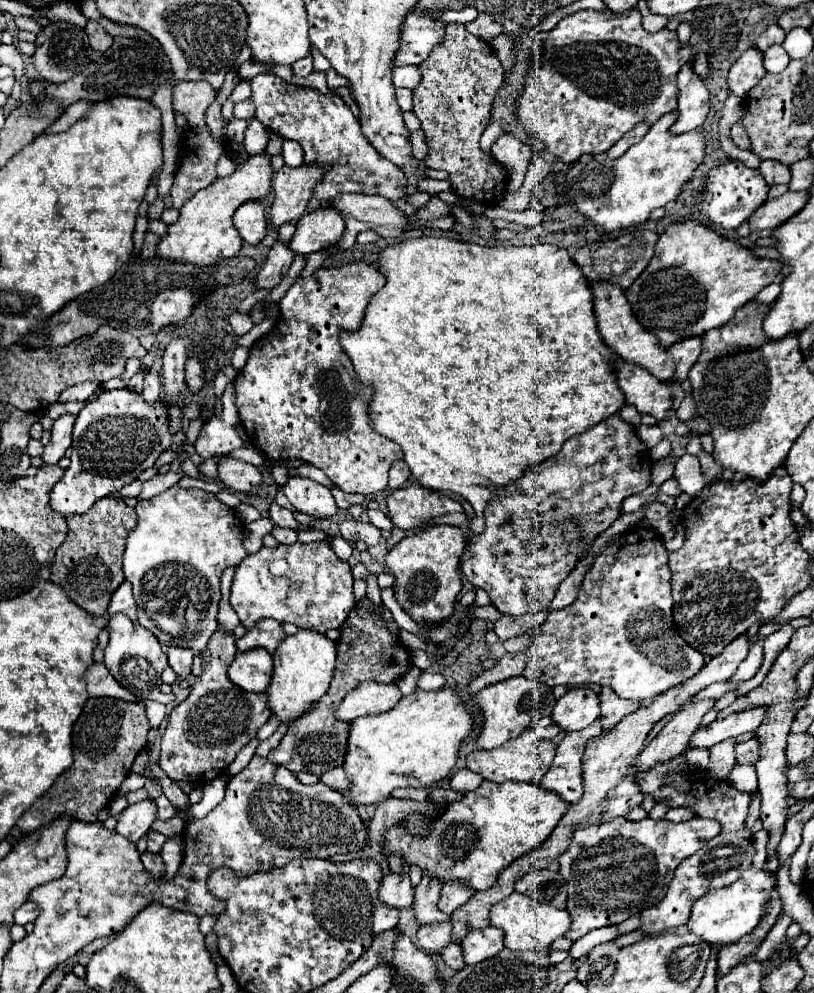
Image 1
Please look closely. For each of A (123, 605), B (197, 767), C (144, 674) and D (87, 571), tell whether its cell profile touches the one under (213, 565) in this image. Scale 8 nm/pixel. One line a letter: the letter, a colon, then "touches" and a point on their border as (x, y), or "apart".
A: touches (133, 597)
B: touches (209, 639)
C: touches (151, 632)
D: touches (126, 542)

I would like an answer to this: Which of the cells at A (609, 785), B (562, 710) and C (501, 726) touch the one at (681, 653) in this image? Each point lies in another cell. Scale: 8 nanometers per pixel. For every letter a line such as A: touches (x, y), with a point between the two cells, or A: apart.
A: touches (674, 687)
B: touches (576, 687)
C: touches (537, 681)

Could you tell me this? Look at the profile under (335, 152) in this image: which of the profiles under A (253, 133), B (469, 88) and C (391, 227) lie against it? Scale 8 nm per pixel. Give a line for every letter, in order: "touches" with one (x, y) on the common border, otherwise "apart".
A: touches (262, 123)
B: apart
C: touches (362, 194)

